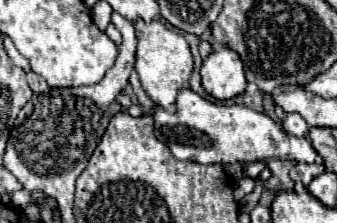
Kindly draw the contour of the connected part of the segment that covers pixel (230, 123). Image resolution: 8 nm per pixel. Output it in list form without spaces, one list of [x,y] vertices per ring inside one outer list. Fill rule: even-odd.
[[[183,89],[181,93],[179,93],[179,97],[177,97],[177,113],[167,113],[163,107],[155,107],[155,113],[153,113],[153,117],[155,117],[155,135],[157,135],[157,139],[161,139],[167,147],[171,147],[171,153],[177,157],[177,159],[181,159],[181,161],[195,161],[195,163],[221,163],[221,165],[227,165],[227,163],[251,163],[251,161],[267,161],[267,159],[281,159],[281,161],[305,161],[305,163],[321,163],[321,157],[317,155],[317,151],[313,149],[313,145],[311,145],[311,141],[307,139],[307,137],[291,137],[291,135],[287,135],[283,129],[279,129],[279,125],[269,117],[269,115],[265,115],[265,113],[259,113],[259,111],[255,111],[255,109],[249,109],[247,105],[239,105],[239,103],[235,103],[235,105],[225,105],[225,103],[221,103],[221,101],[207,101],[205,97],[201,97],[201,95],[197,95],[193,89]]]

